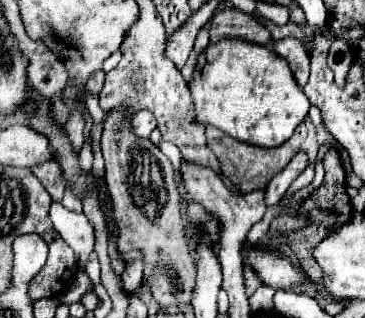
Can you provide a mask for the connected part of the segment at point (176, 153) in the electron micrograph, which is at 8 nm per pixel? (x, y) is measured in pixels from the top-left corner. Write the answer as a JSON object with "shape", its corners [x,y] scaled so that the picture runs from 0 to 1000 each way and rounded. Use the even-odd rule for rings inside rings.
{"shape":[[[441,443],[433,459],[444,481],[452,484],[468,506],[477,538],[485,541],[485,572],[496,579],[493,522],[499,487],[490,465],[485,465],[479,453],[460,443]]]}

